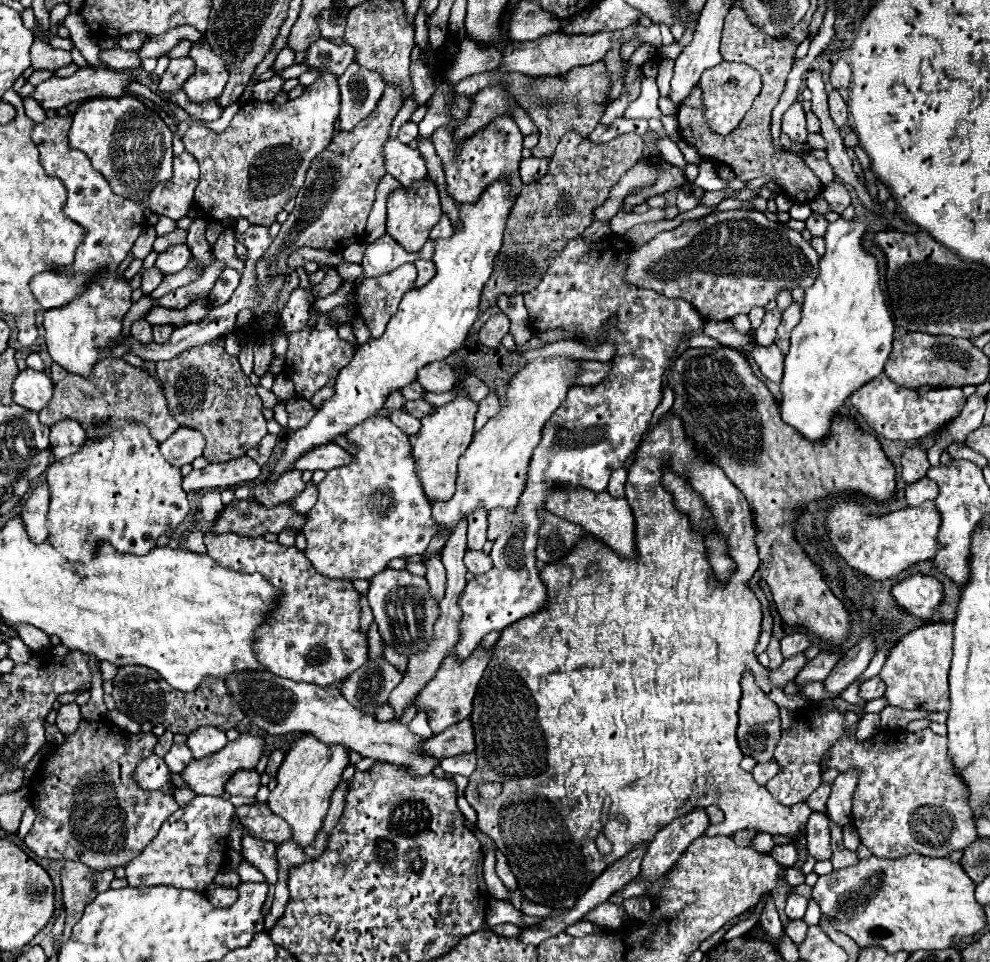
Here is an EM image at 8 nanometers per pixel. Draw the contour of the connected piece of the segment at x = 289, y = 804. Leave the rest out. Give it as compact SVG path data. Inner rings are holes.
M302 734L300 738L292 740L282 766L278 768L278 784L268 798L268 806L272 808L272 812L288 820L294 832L292 838L298 844L308 846L314 842L330 806L330 796L342 780L342 772L348 764L348 748L344 748L342 744L324 744L314 734Z

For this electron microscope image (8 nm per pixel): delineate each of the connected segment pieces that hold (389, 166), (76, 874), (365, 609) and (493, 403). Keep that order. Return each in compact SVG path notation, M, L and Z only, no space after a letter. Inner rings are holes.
M390 140L384 144L384 156L386 156L386 172L396 176L396 180L400 180L404 190L410 190L414 182L420 182L428 176L426 162L418 148L414 150L406 144L400 144L398 140Z
M80 862L64 864L62 894L66 904L66 928L64 928L62 942L68 938L68 932L72 930L72 926L80 920L86 904L90 904L100 892L106 892L112 880L114 880L114 870L96 872Z
M362 594L360 604L362 604L362 612L360 612L360 630L364 632L364 636L368 636L368 630L370 630L372 622L374 622L374 616L372 616L372 608L370 608L368 600L366 600L366 594Z
M490 392L480 404L478 404L478 412L476 412L476 424L474 424L474 432L478 432L492 416L496 416L496 412L500 410L500 402L496 398L494 392Z

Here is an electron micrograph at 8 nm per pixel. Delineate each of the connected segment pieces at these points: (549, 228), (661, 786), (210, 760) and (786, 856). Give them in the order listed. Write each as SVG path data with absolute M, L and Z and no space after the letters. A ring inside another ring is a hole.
M568 132L550 158L546 176L526 184L510 210L504 244L494 260L494 272L482 290L480 314L496 306L500 294L516 296L534 290L548 270L548 260L558 256L568 240L578 238L584 228L592 224L592 208L608 198L612 184L616 184L642 154L644 140L638 134L622 134L606 144L594 144L576 132Z
M670 418L670 420L660 420L642 440L638 452L636 452L636 460L632 464L632 468L628 470L628 480L624 486L626 492L626 500L634 512L634 520L636 520L636 544L638 544L638 560L624 560L618 554L614 554L612 550L608 550L608 546L604 546L602 542L594 540L592 536L586 536L572 552L570 556L566 556L560 562L554 564L546 564L540 572L546 588L548 588L548 608L518 620L516 624L508 626L506 630L502 630L500 640L494 646L494 656L480 680L476 698L474 698L474 710L472 710L472 722L474 722L474 732L476 732L476 756L478 756L478 768L472 772L472 776L468 778L468 786L466 786L466 800L470 802L470 806L476 810L478 820L476 826L482 834L490 836L494 840L494 846L500 848L510 864L510 870L514 872L516 880L518 880L518 888L522 890L524 898L536 902L536 904L544 904L550 908L572 908L576 904L576 900L590 888L590 884L616 860L624 858L636 844L650 844L656 836L658 830L662 830L666 824L670 824L674 818L680 818L684 814L690 814L696 808L708 808L710 804L716 804L724 810L725 819L717 825L711 824L703 835L715 836L724 835L730 836L738 830L744 828L752 828L758 832L768 832L768 834L784 834L784 836L798 836L798 830L802 824L808 822L810 816L810 808L806 802L794 804L794 806L782 806L778 804L772 794L764 788L758 786L752 778L750 772L744 772L740 768L740 760L744 758L744 754L738 748L736 742L736 728L738 728L738 704L740 704L740 678L744 674L746 668L750 668L756 676L756 682L769 698L778 704L779 708L788 708L788 710L798 710L804 704L808 704L808 698L802 694L796 696L786 696L784 691L772 685L768 678L768 668L764 668L758 658L754 656L754 646L758 642L760 636L760 622L762 622L762 612L760 612L760 602L758 598L748 590L746 582L752 578L752 574L756 572L760 560L758 560L758 552L756 552L756 544L754 544L754 536L756 536L756 528L752 522L752 512L750 506L746 502L746 498L742 496L742 492L726 478L726 474L710 464L710 460L706 458L706 454L700 454L694 448L694 442L686 438L686 432L682 428L680 418ZM670 462L672 470L680 476L684 476L692 488L696 492L700 492L700 496L706 500L708 508L712 510L716 524L718 524L718 532L722 536L728 538L730 544L730 556L738 562L738 568L734 572L734 576L730 578L728 584L720 584L714 576L712 576L712 568L704 556L706 546L702 542L702 536L694 530L690 530L690 520L680 514L674 508L674 500L672 494L666 492L660 484L662 478L662 466ZM482 782L498 782L502 784L502 794L494 800L480 800L478 796L478 784ZM604 834L610 842L612 842L612 852L610 854L600 854L596 848L596 838Z
M242 734L236 742L228 742L220 752L214 752L210 756L204 756L200 760L190 760L186 770L180 774L182 780L192 788L196 794L206 794L206 796L222 796L224 794L224 784L230 780L230 776L240 770L240 768L256 768L260 754L264 748L264 738Z
M794 844L774 846L772 852L770 852L770 856L772 856L778 864L782 864L784 868L788 868L788 866L792 866L792 864L798 860L798 850L796 850Z

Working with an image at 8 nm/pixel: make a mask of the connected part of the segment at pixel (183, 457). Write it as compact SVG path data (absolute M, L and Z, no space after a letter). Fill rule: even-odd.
M178 428L166 442L160 444L162 456L176 468L182 468L184 464L190 464L194 458L202 456L202 450L204 438L192 428Z

